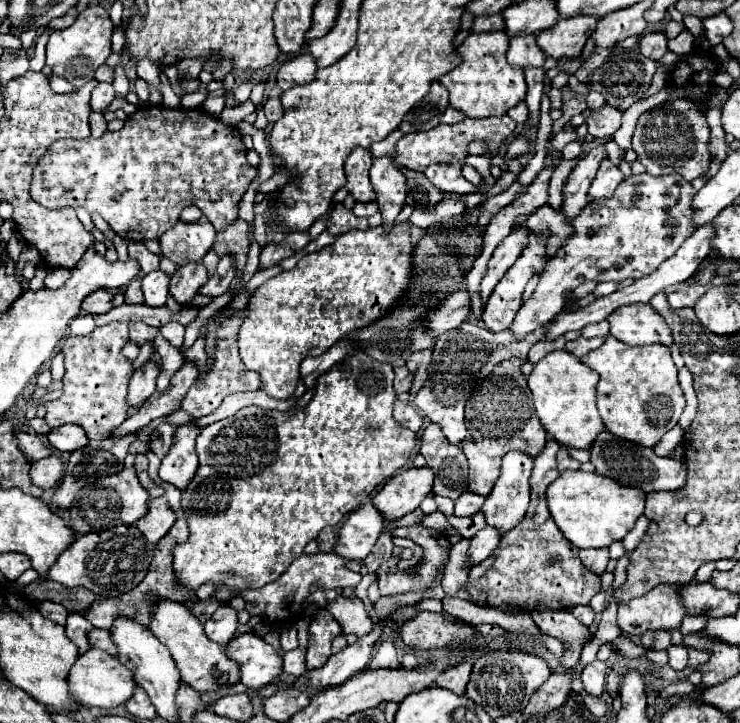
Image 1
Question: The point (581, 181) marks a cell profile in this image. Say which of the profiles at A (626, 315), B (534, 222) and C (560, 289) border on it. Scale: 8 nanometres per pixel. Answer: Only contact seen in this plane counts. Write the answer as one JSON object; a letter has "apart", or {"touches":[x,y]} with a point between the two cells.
{"A":"apart","B":{"touches":[564,216]},"C":{"touches":[581,210]}}

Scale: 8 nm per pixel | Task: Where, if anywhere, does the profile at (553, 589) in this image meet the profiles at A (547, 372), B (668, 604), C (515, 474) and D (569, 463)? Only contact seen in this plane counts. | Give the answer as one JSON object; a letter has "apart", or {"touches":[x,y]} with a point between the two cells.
{"A":{"touches":[555,440]},"B":"apart","C":{"touches":[528,501]},"D":{"touches":[556,460]}}

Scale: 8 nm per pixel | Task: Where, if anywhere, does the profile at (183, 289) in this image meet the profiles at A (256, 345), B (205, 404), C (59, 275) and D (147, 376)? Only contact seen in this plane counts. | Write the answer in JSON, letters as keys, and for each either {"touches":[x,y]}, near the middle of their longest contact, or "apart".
{"A":"apart","B":"apart","C":"apart","D":"apart"}

